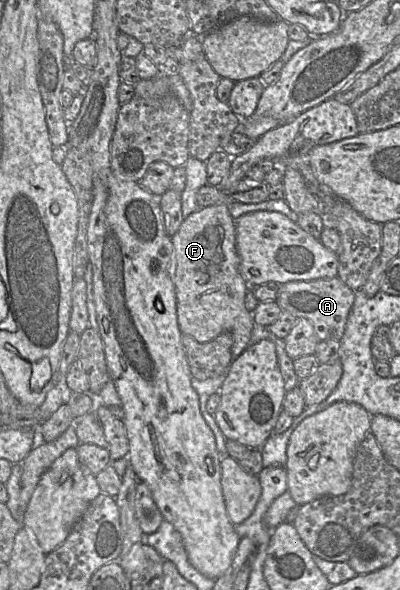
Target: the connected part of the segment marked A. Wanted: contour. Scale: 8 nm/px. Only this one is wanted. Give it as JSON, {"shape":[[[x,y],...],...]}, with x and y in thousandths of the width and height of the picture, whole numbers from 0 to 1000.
{"shape":[[[840,468],[825,473],[728,476],[700,481],[688,510],[708,527],[720,527],[740,539],[773,542],[798,578],[848,578],[860,566],[868,539],[885,508],[885,493]]]}

